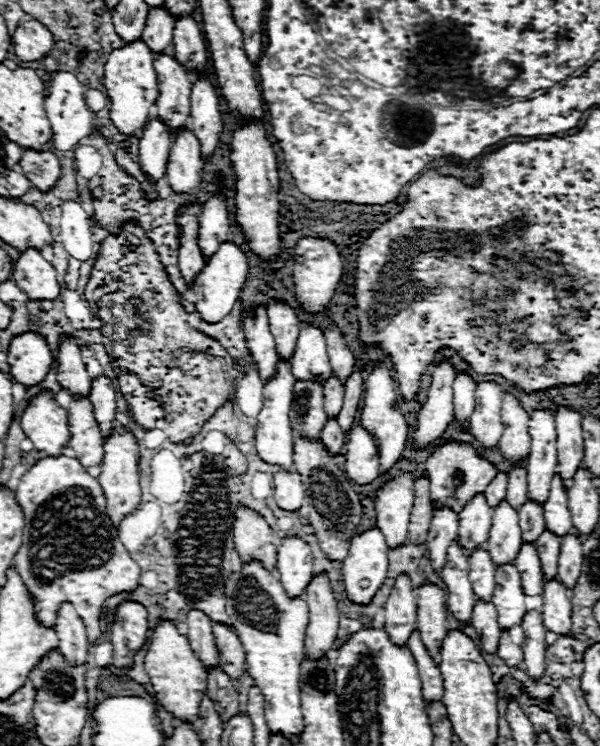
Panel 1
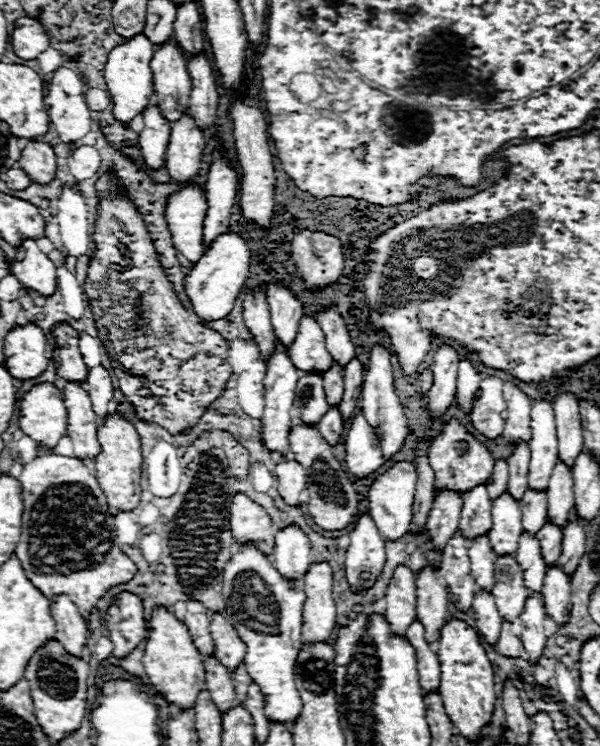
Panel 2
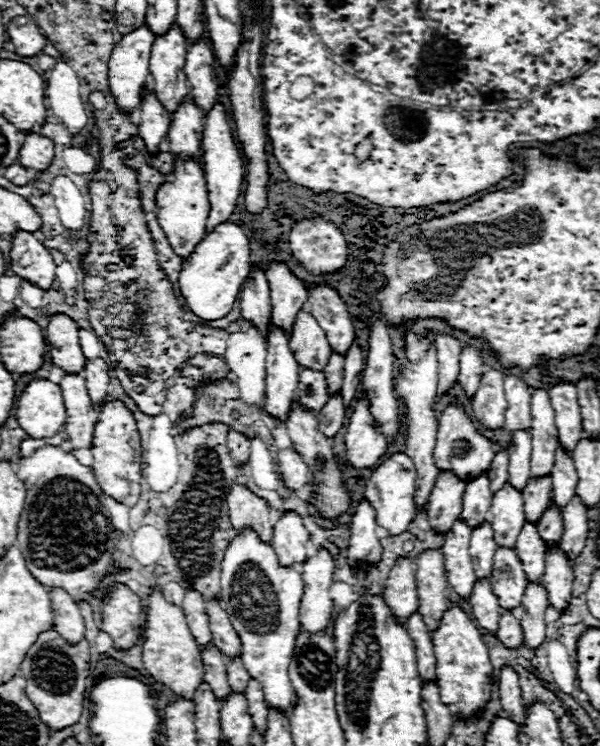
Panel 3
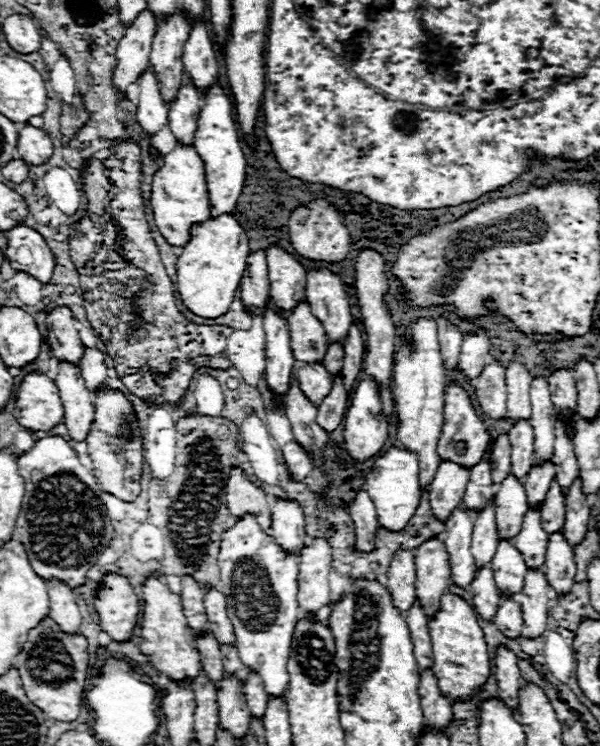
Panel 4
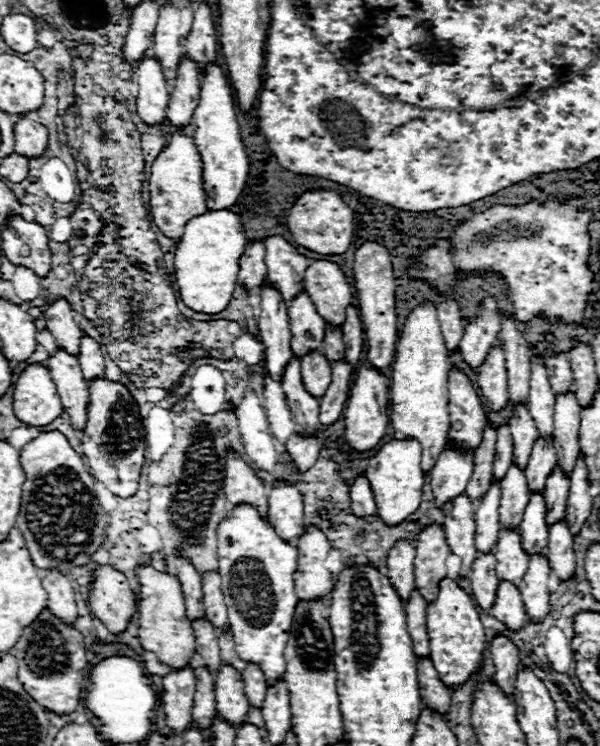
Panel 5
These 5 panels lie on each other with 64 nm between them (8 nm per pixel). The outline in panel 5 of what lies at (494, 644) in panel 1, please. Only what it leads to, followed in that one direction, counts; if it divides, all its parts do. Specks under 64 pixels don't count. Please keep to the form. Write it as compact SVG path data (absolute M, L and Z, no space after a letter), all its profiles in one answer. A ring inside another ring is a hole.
M494 552L476 558L476 562L472 564L470 582L472 582L472 596L476 604L480 606L480 610L488 612L492 608L492 602L496 600L496 590L498 590Z

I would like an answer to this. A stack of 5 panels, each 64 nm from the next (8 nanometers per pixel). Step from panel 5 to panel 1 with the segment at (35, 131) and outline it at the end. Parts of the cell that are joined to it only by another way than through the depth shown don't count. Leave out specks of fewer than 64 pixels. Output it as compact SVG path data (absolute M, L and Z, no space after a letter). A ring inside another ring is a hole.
M24 150L24 158L20 160L20 166L24 174L28 174L28 180L32 182L32 186L36 186L40 192L48 192L56 188L60 180L58 156L50 150L46 152Z

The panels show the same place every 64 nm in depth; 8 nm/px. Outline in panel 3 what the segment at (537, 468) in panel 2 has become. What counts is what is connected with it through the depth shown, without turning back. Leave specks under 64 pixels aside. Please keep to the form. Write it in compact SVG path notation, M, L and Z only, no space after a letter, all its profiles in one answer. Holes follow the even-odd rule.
M546 390L532 392L532 478L544 478L554 466L554 444L558 446L558 432L554 424L554 410Z

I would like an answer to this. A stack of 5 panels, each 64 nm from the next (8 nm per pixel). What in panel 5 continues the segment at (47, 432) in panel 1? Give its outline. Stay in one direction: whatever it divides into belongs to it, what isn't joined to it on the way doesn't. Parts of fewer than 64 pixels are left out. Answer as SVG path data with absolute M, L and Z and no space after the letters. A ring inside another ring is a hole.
M30 364L14 384L14 414L26 426L46 426L62 414L60 396L48 368Z

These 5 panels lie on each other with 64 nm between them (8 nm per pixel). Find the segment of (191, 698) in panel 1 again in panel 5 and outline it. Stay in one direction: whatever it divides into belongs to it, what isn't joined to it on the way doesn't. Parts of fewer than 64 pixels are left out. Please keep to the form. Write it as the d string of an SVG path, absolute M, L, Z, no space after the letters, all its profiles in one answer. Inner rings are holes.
M150 564L136 568L136 580L140 582L138 594L138 618L140 618L140 644L144 650L154 652L162 664L170 670L180 670L180 666L190 666L196 656L196 642L192 624L186 618L184 596L180 582L172 580L166 572L154 570Z

